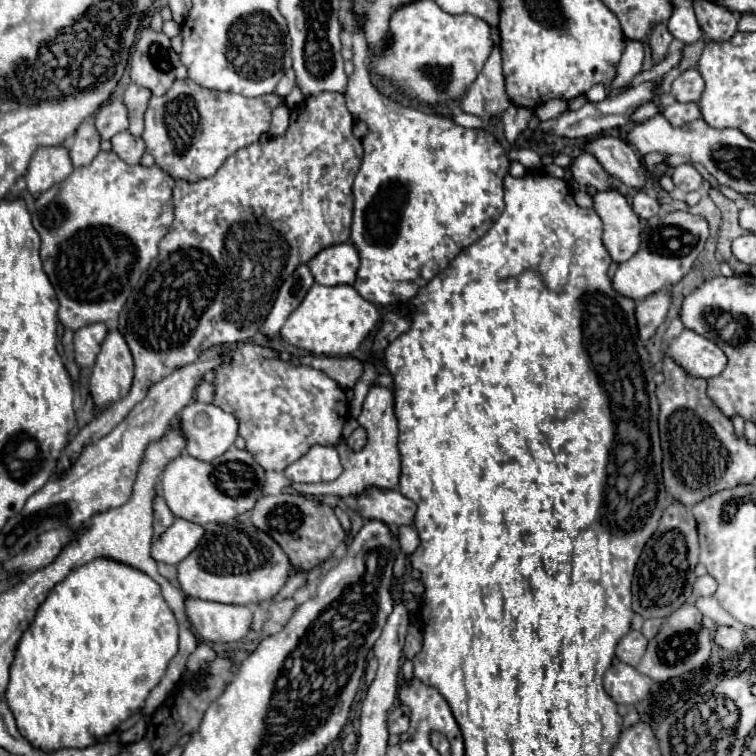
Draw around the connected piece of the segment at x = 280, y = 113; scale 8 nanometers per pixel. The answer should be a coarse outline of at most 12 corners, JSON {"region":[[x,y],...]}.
{"region":[[279,103],[271,111],[269,135],[283,135],[289,127],[289,109]]}

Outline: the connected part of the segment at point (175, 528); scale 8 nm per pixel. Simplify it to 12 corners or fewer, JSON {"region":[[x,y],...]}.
{"region":[[185,519],[153,541],[151,555],[167,565],[181,563],[205,529]]}

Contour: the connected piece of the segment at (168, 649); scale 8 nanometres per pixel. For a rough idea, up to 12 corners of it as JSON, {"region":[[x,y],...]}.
{"region":[[95,559],[39,605],[5,699],[53,753],[143,709],[179,651],[149,575]]}

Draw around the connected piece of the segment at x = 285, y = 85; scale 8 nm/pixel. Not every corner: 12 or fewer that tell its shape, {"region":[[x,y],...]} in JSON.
{"region":[[293,69],[279,81],[275,93],[287,97],[295,87]]}

